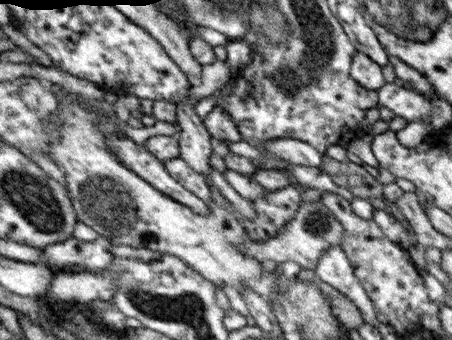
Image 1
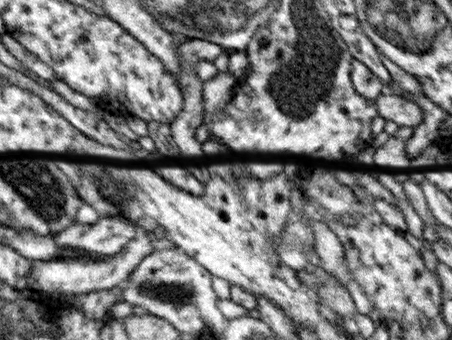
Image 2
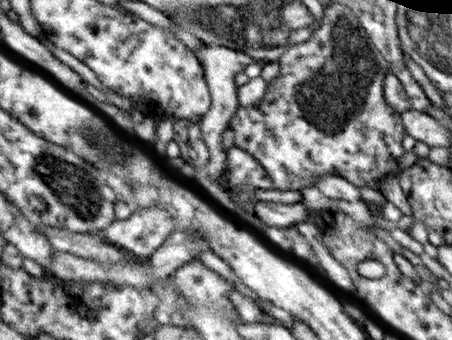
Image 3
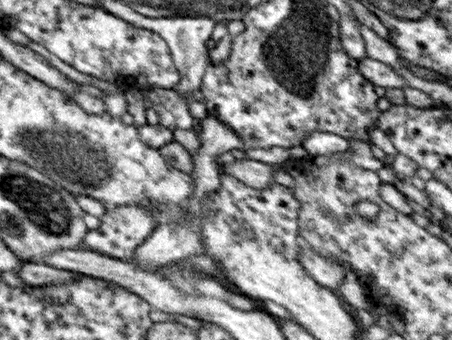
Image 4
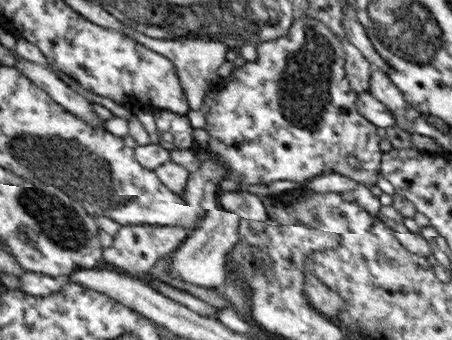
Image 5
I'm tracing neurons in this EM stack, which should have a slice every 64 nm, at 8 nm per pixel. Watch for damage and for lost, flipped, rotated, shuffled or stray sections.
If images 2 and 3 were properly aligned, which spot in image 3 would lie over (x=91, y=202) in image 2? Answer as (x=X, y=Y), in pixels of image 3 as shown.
(x=126, y=202)

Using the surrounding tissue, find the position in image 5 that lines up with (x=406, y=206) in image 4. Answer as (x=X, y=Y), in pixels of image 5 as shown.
(x=421, y=250)

